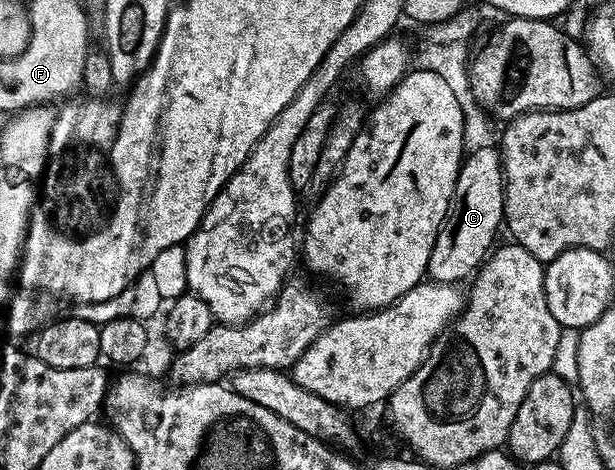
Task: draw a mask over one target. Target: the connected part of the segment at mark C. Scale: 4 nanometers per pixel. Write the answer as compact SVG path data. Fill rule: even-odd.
M484 147L461 162L449 214L441 224L435 247L431 247L428 280L439 285L457 285L464 277L472 278L494 248L493 240L500 229L502 232L504 219L505 172L501 169L501 154L494 147Z

